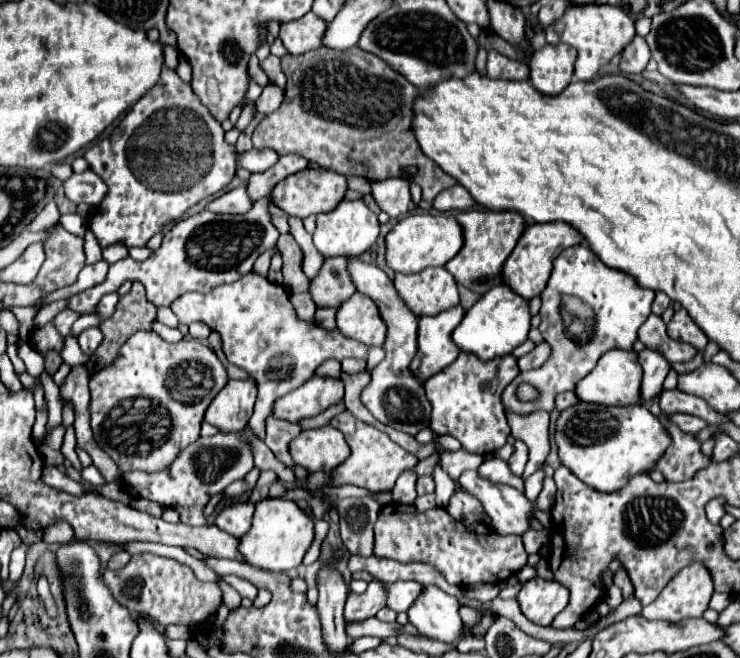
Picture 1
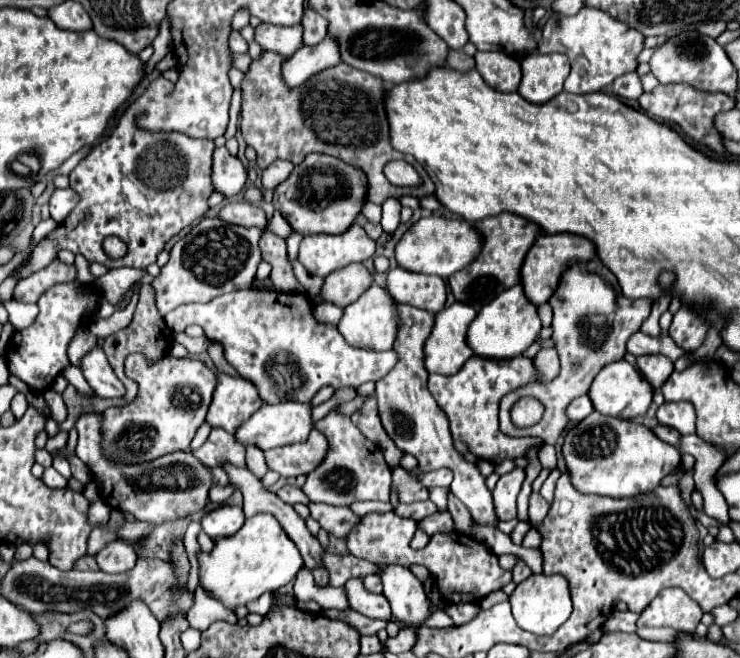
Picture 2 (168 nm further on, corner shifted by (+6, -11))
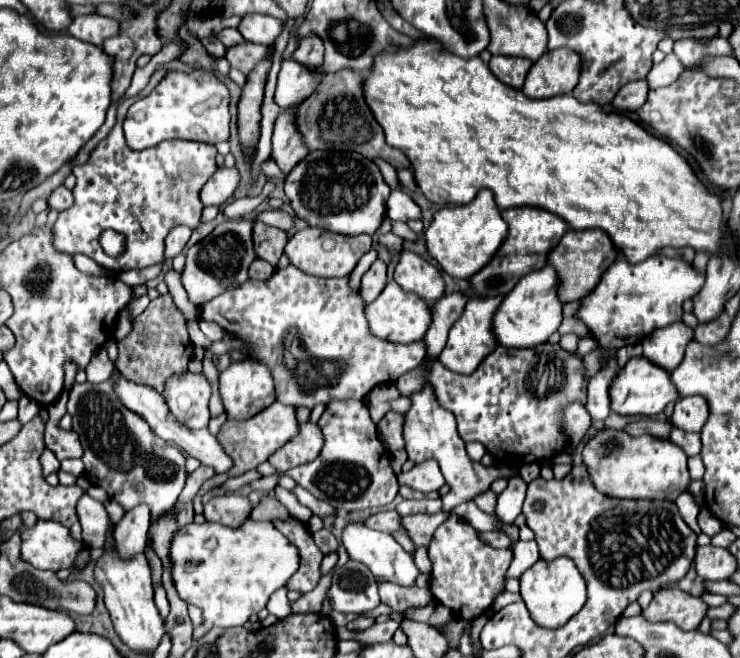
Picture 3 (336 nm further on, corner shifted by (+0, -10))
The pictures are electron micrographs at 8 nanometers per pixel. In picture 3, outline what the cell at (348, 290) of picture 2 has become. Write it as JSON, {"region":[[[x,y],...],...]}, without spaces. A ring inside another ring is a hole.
{"region":[[[377,258],[361,278],[359,296],[363,298],[365,304],[369,304],[379,296],[379,292],[385,288],[385,284],[387,284],[387,264]]]}

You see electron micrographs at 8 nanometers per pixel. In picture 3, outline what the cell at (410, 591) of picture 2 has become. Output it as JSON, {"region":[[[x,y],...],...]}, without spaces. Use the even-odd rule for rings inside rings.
{"region":[[[353,522],[353,524],[345,526],[343,546],[345,546],[351,560],[357,560],[357,562],[365,564],[373,572],[373,576],[385,578],[387,582],[393,582],[393,584],[399,584],[399,586],[415,586],[415,580],[421,574],[419,568],[413,562],[413,556],[407,554],[391,534],[371,530],[363,522],[357,522],[357,524]]]}

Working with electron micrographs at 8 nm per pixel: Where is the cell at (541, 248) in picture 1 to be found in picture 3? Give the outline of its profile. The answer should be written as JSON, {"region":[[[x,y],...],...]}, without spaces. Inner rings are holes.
{"region":[[[567,230],[561,242],[547,256],[547,264],[553,266],[559,274],[559,300],[571,302],[581,300],[585,294],[589,294],[599,282],[601,274],[615,262],[615,258],[617,250],[609,236],[603,234],[603,230]]]}

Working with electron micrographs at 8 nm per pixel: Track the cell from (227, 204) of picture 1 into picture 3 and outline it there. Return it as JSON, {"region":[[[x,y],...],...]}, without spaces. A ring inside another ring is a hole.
{"region":[[[263,210],[255,216],[255,222],[263,222],[267,226],[275,226],[281,230],[289,230],[293,226],[291,216],[287,212],[281,212],[281,210]]]}

